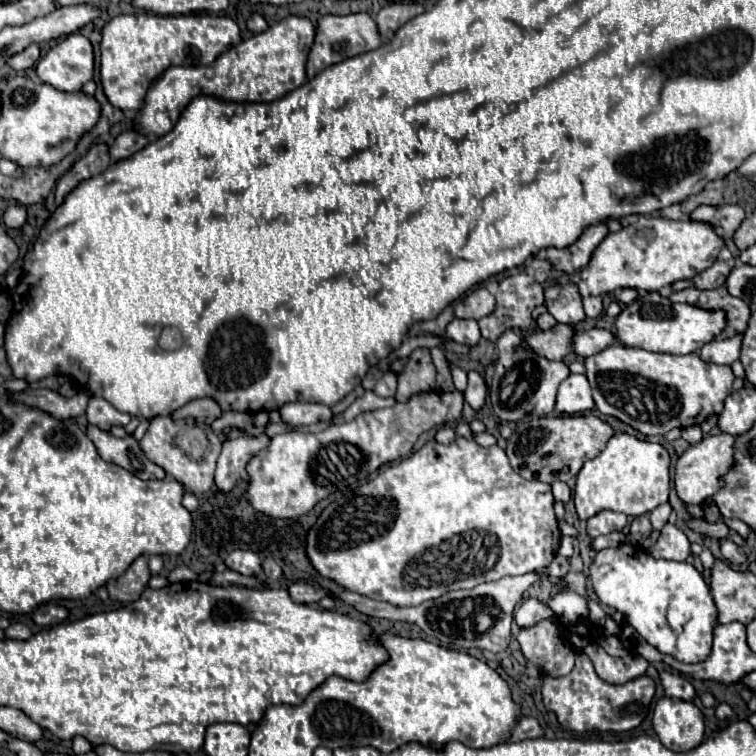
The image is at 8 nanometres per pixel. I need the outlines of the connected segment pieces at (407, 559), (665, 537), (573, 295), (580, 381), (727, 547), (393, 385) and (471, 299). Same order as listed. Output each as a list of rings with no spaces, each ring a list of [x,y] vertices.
[[[457,436],[455,442],[449,444],[449,446],[437,444],[435,440],[429,440],[425,446],[421,446],[417,452],[413,452],[409,458],[393,461],[391,465],[382,465],[366,484],[359,486],[357,490],[353,490],[353,494],[349,498],[331,502],[321,512],[317,522],[309,528],[305,550],[307,550],[307,558],[311,562],[311,566],[323,578],[329,578],[329,580],[337,582],[345,590],[359,592],[359,594],[363,594],[367,598],[373,598],[373,600],[385,600],[385,602],[395,604],[395,606],[419,606],[421,602],[439,598],[441,594],[451,592],[451,590],[473,588],[473,586],[483,584],[483,582],[495,582],[503,576],[517,576],[517,574],[525,574],[525,572],[533,572],[533,570],[539,570],[543,566],[549,566],[551,560],[555,558],[557,550],[559,550],[559,542],[561,542],[561,532],[559,532],[557,518],[555,518],[555,512],[553,512],[551,486],[545,484],[545,482],[539,482],[539,480],[521,478],[509,466],[507,454],[499,446],[483,448],[483,446],[475,444],[473,440]]]
[[[665,524],[657,542],[651,548],[647,548],[647,552],[653,558],[685,562],[689,556],[689,540],[679,528],[675,528],[673,524]]]
[[[553,284],[545,288],[545,308],[561,324],[579,324],[585,320],[583,300],[577,284]]]
[[[571,374],[561,382],[557,392],[557,406],[555,410],[561,414],[583,414],[595,408],[591,386],[585,374]]]
[[[721,540],[721,554],[727,562],[731,562],[733,566],[741,566],[741,564],[747,564],[747,556],[745,552],[731,540]]]
[[[385,372],[373,390],[377,396],[395,396],[397,392],[397,376],[395,372]]]
[[[477,288],[455,304],[457,318],[481,320],[481,318],[493,314],[493,310],[495,310],[495,298],[487,292],[487,288]]]

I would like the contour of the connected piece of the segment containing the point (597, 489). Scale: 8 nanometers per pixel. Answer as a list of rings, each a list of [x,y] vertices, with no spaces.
[[[615,434],[601,454],[583,464],[577,474],[573,502],[579,520],[589,520],[603,510],[641,516],[669,500],[669,454],[661,444],[637,440],[629,434]]]

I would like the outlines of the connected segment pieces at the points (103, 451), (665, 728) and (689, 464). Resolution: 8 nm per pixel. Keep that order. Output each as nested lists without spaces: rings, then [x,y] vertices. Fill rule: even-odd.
[[[87,426],[87,436],[93,440],[97,452],[103,460],[125,468],[127,472],[135,474],[141,480],[163,480],[167,478],[165,470],[145,458],[135,438],[115,438],[113,434],[97,428]]]
[[[661,698],[653,712],[653,730],[663,746],[673,752],[689,752],[703,742],[705,724],[693,702]]]
[[[711,432],[703,436],[701,442],[689,446],[675,464],[675,490],[677,496],[687,504],[701,504],[709,494],[715,494],[721,486],[719,476],[725,474],[733,466],[733,442],[735,438],[731,434]]]

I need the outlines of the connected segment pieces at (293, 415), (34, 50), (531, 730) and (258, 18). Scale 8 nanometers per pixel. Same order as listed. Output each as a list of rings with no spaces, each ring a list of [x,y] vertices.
[[[303,402],[285,404],[279,410],[279,414],[281,414],[281,420],[289,426],[309,426],[309,424],[317,424],[321,420],[329,420],[333,416],[329,406],[303,404]]]
[[[33,44],[33,46],[27,46],[23,52],[19,52],[19,54],[11,56],[7,64],[9,64],[13,70],[23,72],[23,70],[33,68],[37,62],[39,62],[39,46],[37,46],[37,44]]]
[[[521,718],[513,730],[513,736],[509,742],[521,742],[525,738],[541,738],[545,732],[541,724],[535,718]]]
[[[253,14],[249,20],[247,20],[247,28],[253,32],[253,34],[261,34],[265,32],[269,26],[265,22],[265,18],[261,14]]]

